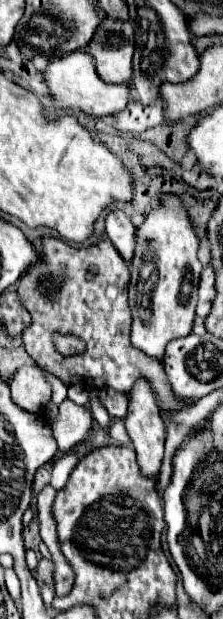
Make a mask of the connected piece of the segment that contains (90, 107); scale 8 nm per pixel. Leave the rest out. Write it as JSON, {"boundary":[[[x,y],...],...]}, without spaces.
{"boundary":[[[73,52],[67,54],[65,58],[51,60],[43,72],[43,80],[49,88],[55,108],[75,108],[89,116],[99,118],[99,116],[111,116],[127,106],[129,86],[101,82],[101,78],[97,78],[97,72],[93,68],[93,58],[87,52]]]}

